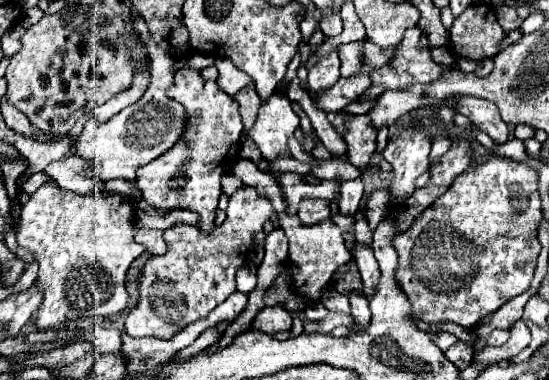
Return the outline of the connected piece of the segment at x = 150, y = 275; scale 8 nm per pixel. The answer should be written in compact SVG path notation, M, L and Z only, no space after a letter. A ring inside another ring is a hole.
M242 185L230 195L226 207L226 219L220 227L214 227L210 233L202 233L198 227L176 223L174 227L164 231L164 239L168 243L168 253L160 257L150 257L140 273L140 301L136 309L132 309L126 317L126 331L130 337L156 337L170 339L180 333L186 325L208 317L212 309L216 309L222 301L226 301L236 291L236 273L248 261L250 245L254 245L254 235L262 231L262 225L272 215L272 203L264 199L254 187Z

